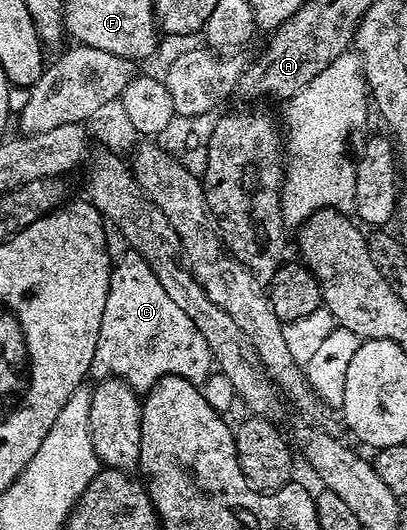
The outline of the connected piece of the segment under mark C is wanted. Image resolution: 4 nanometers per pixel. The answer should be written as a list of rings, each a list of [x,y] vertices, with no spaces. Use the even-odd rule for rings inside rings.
[[[132,250],[125,253],[112,268],[109,296],[88,371],[90,378],[96,382],[121,379],[143,393],[166,375],[181,376],[196,385],[205,383],[214,368],[205,337],[170,299],[142,255]]]

